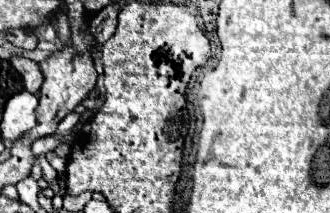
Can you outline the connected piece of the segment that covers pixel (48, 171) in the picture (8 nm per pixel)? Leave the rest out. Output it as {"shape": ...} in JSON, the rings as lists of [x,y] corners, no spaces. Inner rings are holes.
{"shape":[[[45,154],[37,156],[37,160],[40,163],[42,168],[43,178],[49,183],[50,188],[54,191],[55,194],[59,194],[62,197],[64,196],[66,190],[61,188],[57,182],[58,173],[56,170],[49,164],[46,159]]]}

